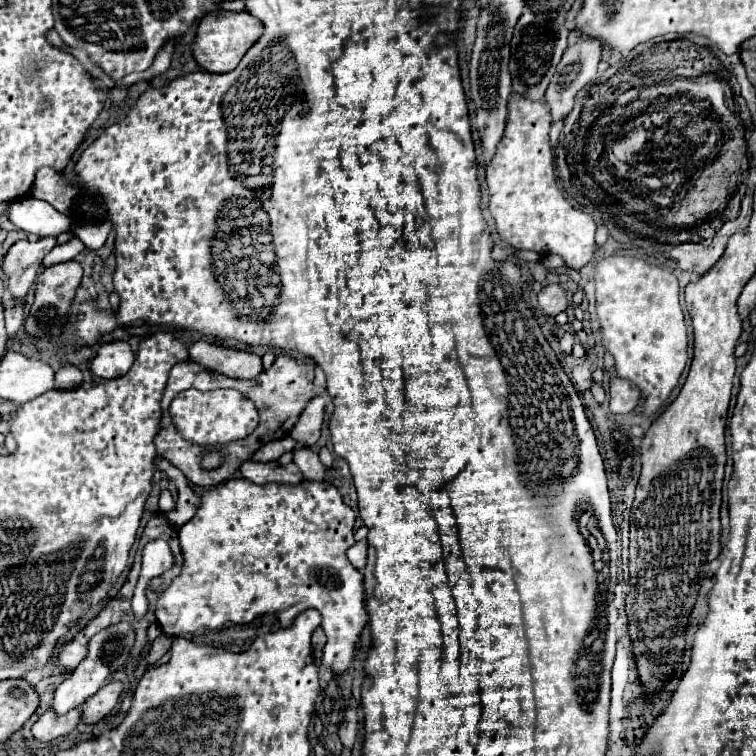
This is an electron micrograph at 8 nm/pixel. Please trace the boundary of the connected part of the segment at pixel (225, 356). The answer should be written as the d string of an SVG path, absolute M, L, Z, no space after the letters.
M198 340L190 346L190 360L206 370L220 372L236 380L254 380L262 372L262 358L248 352L228 350L206 340Z

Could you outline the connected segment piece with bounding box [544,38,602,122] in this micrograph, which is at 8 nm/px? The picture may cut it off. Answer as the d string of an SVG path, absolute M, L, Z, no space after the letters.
M576 38L564 52L560 64L556 66L556 72L548 84L548 90L544 94L544 100L550 108L550 116L552 116L552 122L560 122L566 118L566 114L572 110L574 106L574 98L576 98L576 92L580 88L584 88L586 84L594 82L596 80L596 68L598 68L598 62L600 62L600 52L602 52L602 44L598 40L588 40L588 38Z

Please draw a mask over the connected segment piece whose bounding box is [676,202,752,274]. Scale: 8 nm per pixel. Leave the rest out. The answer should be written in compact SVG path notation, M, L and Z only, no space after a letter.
M744 202L742 204L742 212L736 220L726 222L714 236L710 246L702 246L702 244L676 244L676 252L680 254L680 258L676 260L678 266L682 270L692 270L696 274L704 274L706 270L710 270L710 266L722 256L724 248L726 248L726 240L734 234L740 232L748 226L748 218L752 214L752 202Z

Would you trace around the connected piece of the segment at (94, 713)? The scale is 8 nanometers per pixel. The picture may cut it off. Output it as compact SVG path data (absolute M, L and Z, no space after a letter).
M110 680L102 690L98 690L98 694L94 694L92 698L88 698L82 706L82 720L84 722L98 722L102 718L106 718L114 706L120 702L124 692L124 682L120 680Z

